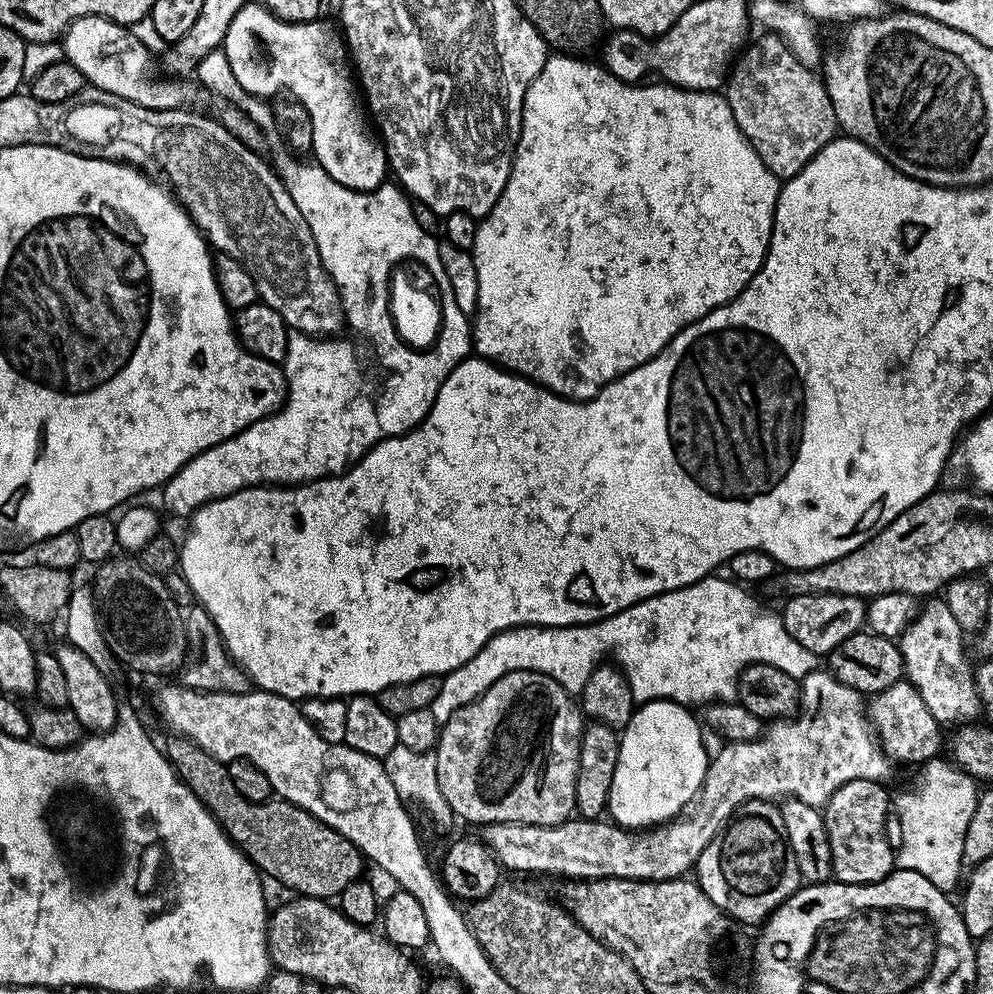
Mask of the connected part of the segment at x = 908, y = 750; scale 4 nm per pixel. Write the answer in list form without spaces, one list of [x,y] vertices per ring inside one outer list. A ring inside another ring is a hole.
[[[907,678],[894,682],[890,690],[875,693],[867,701],[866,711],[880,741],[880,747],[884,749],[889,761],[923,766],[941,755],[942,725],[934,718],[934,714],[930,714],[926,702],[922,702],[922,696],[918,694],[918,690],[914,690]]]

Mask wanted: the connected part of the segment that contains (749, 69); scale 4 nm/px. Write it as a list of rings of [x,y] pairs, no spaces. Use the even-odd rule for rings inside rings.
[[[760,34],[754,40],[741,51],[730,69],[726,80],[726,99],[734,114],[734,122],[738,122],[742,134],[752,144],[758,158],[762,158],[766,170],[778,178],[796,176],[831,140],[837,139],[838,125],[834,106],[824,88],[823,79],[813,69],[798,62],[781,36]]]

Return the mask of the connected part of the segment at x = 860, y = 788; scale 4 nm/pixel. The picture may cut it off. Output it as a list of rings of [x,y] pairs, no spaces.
[[[855,780],[854,782],[846,782],[846,786],[834,790],[834,794],[828,799],[827,804],[825,804],[822,809],[826,834],[829,836],[830,854],[832,855],[832,875],[839,883],[873,884],[879,880],[885,880],[894,870],[894,844],[893,841],[892,844],[888,841],[888,816],[890,820],[890,804],[888,808],[888,792],[884,787],[885,785],[878,780]]]

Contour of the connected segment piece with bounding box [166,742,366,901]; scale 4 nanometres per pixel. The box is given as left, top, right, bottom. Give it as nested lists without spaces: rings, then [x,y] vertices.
[[[176,743],[180,744],[172,744],[166,748],[166,755],[169,762],[172,763],[172,769],[180,775],[180,779],[187,784],[191,792],[208,808],[229,839],[265,877],[270,876],[294,891],[292,892],[294,894],[325,901],[339,897],[340,892],[346,890],[346,886],[350,886],[350,882],[361,879],[363,872],[360,871],[363,870],[364,864],[366,865],[366,857],[364,853],[356,849],[354,842],[342,838],[342,834],[338,834],[330,826],[326,826],[322,821],[314,818],[308,811],[302,810],[288,800],[273,798],[262,803],[252,803],[248,799],[242,798],[242,794],[238,793],[234,782],[230,779],[228,765],[225,761],[206,754],[206,750],[202,750],[202,746],[197,744]]]

